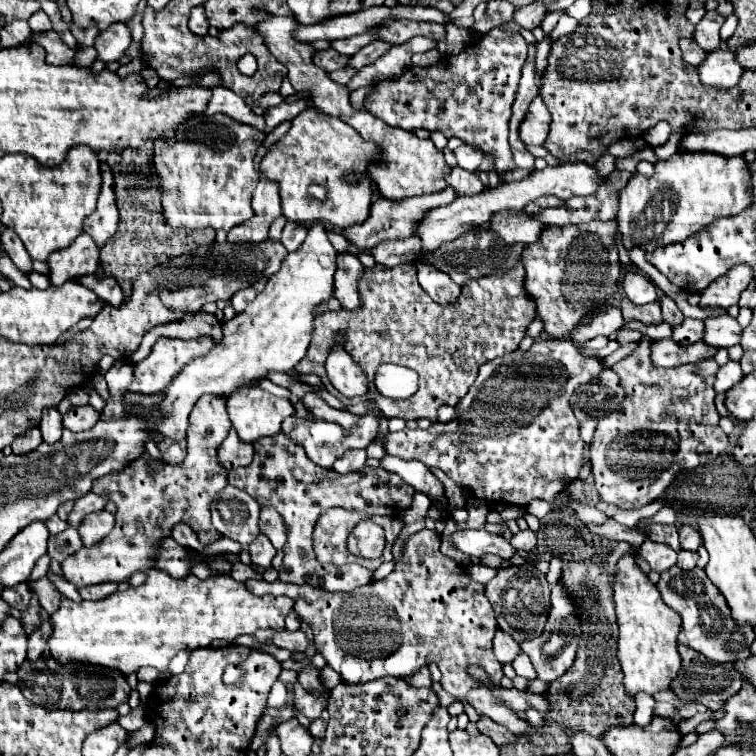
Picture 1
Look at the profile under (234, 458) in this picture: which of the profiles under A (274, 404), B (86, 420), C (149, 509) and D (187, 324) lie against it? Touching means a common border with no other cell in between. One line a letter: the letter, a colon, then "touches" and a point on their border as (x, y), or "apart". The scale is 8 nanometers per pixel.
A: touches (240, 438)
B: apart
C: touches (218, 449)
D: apart

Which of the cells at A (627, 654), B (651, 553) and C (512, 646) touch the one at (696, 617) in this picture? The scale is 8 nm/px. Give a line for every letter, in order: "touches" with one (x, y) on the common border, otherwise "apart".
A: touches (670, 608)
B: touches (668, 569)
C: apart

